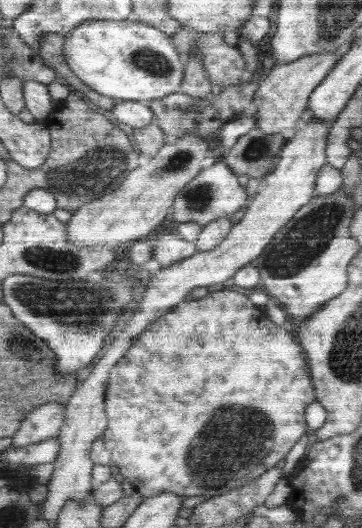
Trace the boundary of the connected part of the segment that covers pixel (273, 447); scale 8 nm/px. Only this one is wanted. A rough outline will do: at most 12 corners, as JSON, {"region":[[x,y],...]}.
{"region":[[225,288],[110,371],[100,437],[152,497],[212,498],[308,430],[289,326]]}

